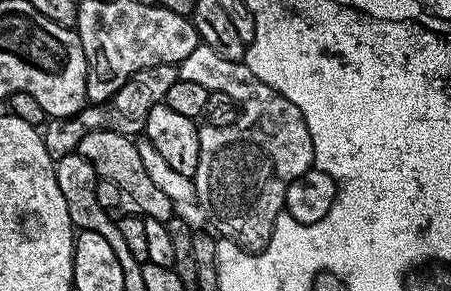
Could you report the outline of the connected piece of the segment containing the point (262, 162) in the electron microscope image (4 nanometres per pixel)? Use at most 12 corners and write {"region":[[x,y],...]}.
{"region":[[199,43],[179,81],[229,95],[199,128],[197,204],[225,240],[268,247],[313,166],[310,123],[244,61]]}

